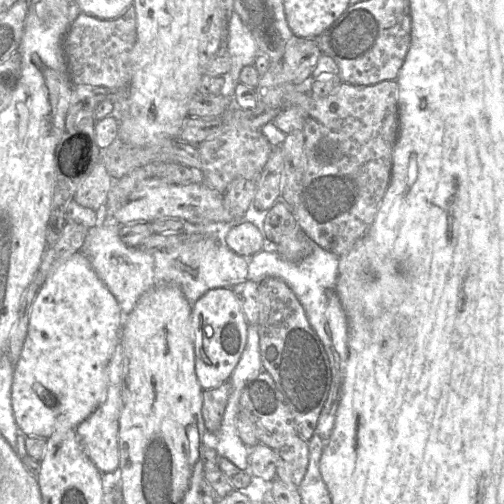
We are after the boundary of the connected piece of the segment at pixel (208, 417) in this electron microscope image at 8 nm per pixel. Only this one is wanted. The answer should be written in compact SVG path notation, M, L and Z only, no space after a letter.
M229 381L218 387L203 390L202 416L207 431L219 431L230 394Z

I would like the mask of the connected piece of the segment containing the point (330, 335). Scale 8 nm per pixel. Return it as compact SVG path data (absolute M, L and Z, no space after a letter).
M315 246L303 260L288 260L276 252L260 251L248 258L248 280L260 283L268 277L276 277L285 281L302 304L307 318L321 339L327 352L331 367L331 385L328 397L320 413L315 432L327 441L333 432L337 409L343 391L345 368L348 359L349 323L343 308L336 284L339 273L340 257Z

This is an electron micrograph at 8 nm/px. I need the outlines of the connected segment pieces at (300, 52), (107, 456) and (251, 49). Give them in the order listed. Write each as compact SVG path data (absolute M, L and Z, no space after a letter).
M293 35L285 45L283 68L286 79L295 84L311 81L311 74L322 51L315 38Z
M119 342L107 366L107 389L104 400L100 405L76 427L76 435L84 447L90 460L103 474L118 475L119 450L118 433L119 419L122 409L122 375L123 375L124 349Z
M235 12L232 13L228 24L227 48L231 56L231 70L224 77L231 79L236 85L240 83L242 68L253 65L259 51L251 32Z

